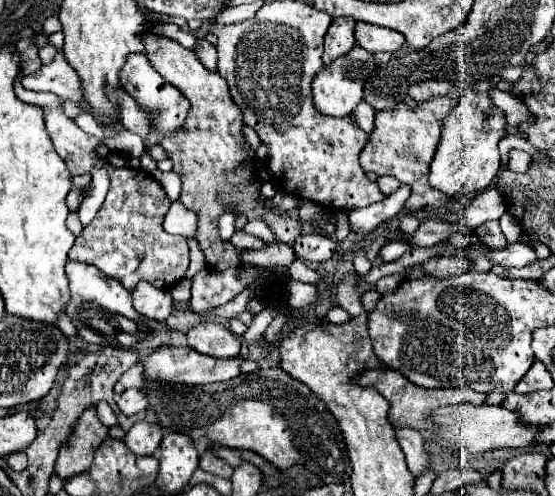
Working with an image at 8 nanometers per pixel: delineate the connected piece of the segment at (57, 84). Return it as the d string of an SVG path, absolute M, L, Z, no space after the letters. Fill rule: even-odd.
M58 51L56 59L50 65L40 67L36 73L20 79L24 89L30 91L50 91L58 95L62 101L74 101L80 109L88 109L88 103L80 95L80 77L78 73L64 61L64 53Z

